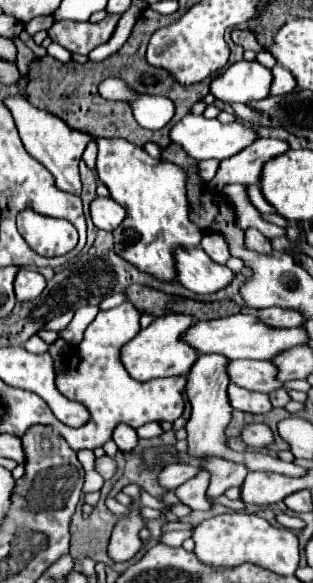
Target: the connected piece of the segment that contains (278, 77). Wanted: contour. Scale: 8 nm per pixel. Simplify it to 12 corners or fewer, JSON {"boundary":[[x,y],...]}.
{"boundary":[[285,67],[271,69],[269,95],[287,95],[297,85]]}

